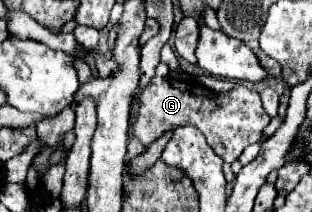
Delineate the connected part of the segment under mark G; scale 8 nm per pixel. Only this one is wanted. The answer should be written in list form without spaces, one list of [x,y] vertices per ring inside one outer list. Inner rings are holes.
[[[154,76],[146,88],[134,90],[132,98],[140,100],[138,114],[130,116],[130,128],[128,134],[132,134],[138,142],[148,146],[158,136],[162,136],[166,130],[172,130],[176,126],[196,126],[208,140],[210,148],[224,160],[234,162],[242,154],[242,150],[248,144],[260,142],[264,128],[270,124],[270,116],[264,112],[260,94],[238,84],[230,92],[216,94],[208,90],[206,86],[194,84],[184,78],[160,78]],[[224,120],[230,122],[234,128],[224,128]]]

